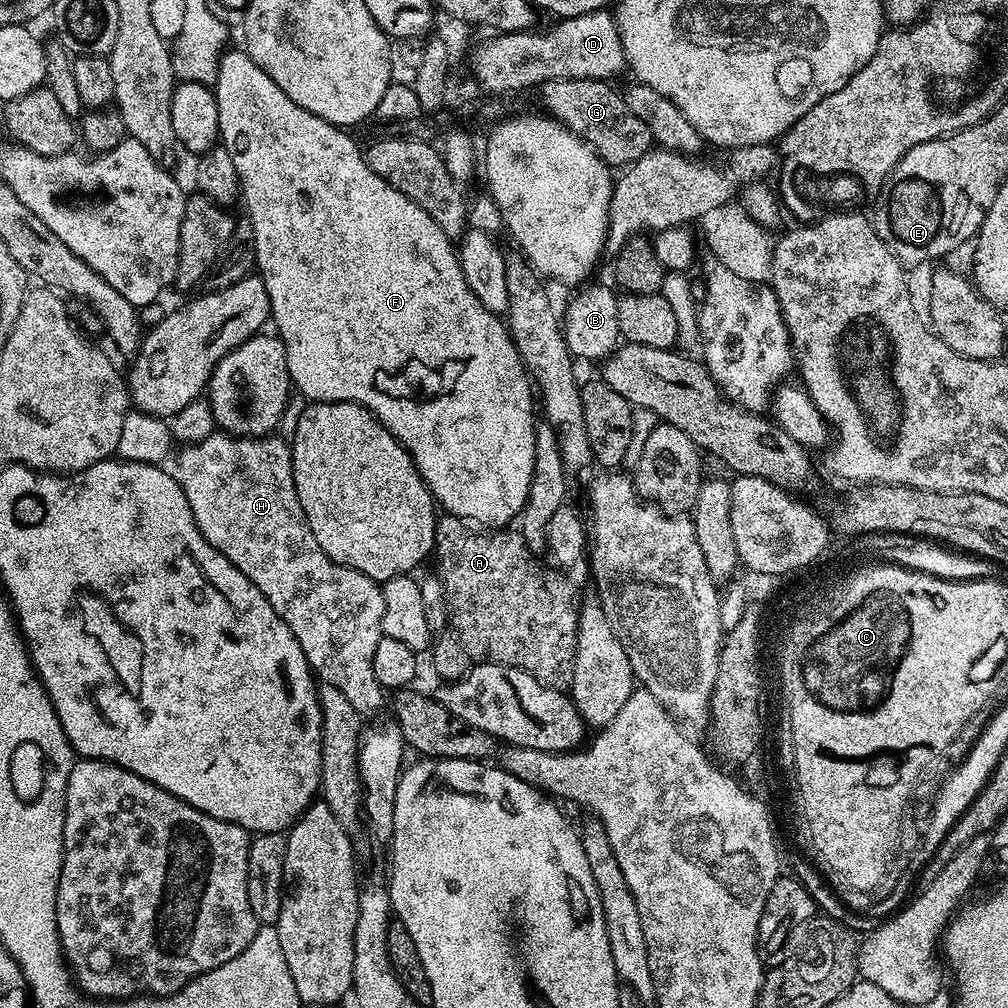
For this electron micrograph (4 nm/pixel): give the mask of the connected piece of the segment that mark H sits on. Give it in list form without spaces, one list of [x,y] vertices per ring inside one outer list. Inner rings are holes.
[[[217,430],[212,433],[210,438],[202,438],[202,442],[181,447],[179,451],[180,457],[176,460],[174,475],[186,494],[186,502],[190,502],[190,510],[194,514],[194,522],[198,526],[202,538],[206,538],[206,542],[210,546],[214,546],[214,550],[221,552],[227,560],[234,562],[234,566],[238,566],[238,570],[242,570],[242,574],[246,574],[246,578],[250,578],[250,582],[254,582],[254,586],[258,586],[258,590],[262,590],[266,602],[270,602],[270,606],[274,606],[278,618],[282,618],[282,622],[286,622],[286,626],[290,626],[294,638],[298,638],[298,646],[302,646],[302,654],[306,654],[308,665],[323,683],[334,686],[340,693],[346,694],[346,698],[350,698],[350,706],[354,706],[354,710],[358,710],[362,714],[378,711],[383,706],[384,696],[386,696],[385,689],[380,687],[378,678],[374,678],[374,650],[378,646],[381,636],[384,635],[382,630],[384,589],[366,574],[334,562],[322,550],[322,546],[318,546],[318,538],[314,538],[314,530],[310,530],[310,522],[306,522],[302,502],[298,502],[290,444],[281,440],[276,434],[230,436],[227,432]]]

